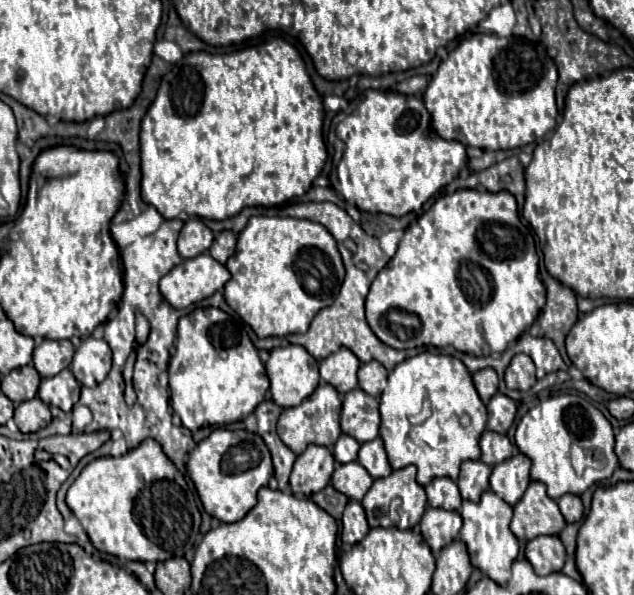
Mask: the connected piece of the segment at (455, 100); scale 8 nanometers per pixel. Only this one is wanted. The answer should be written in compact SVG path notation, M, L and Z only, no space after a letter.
M476 33L470 39L462 41L454 51L450 51L448 59L440 63L436 75L430 79L424 93L424 105L432 117L434 131L442 139L454 139L466 147L470 145L488 151L514 149L546 137L556 127L556 81L556 65L540 43L522 37L506 39L498 35Z

